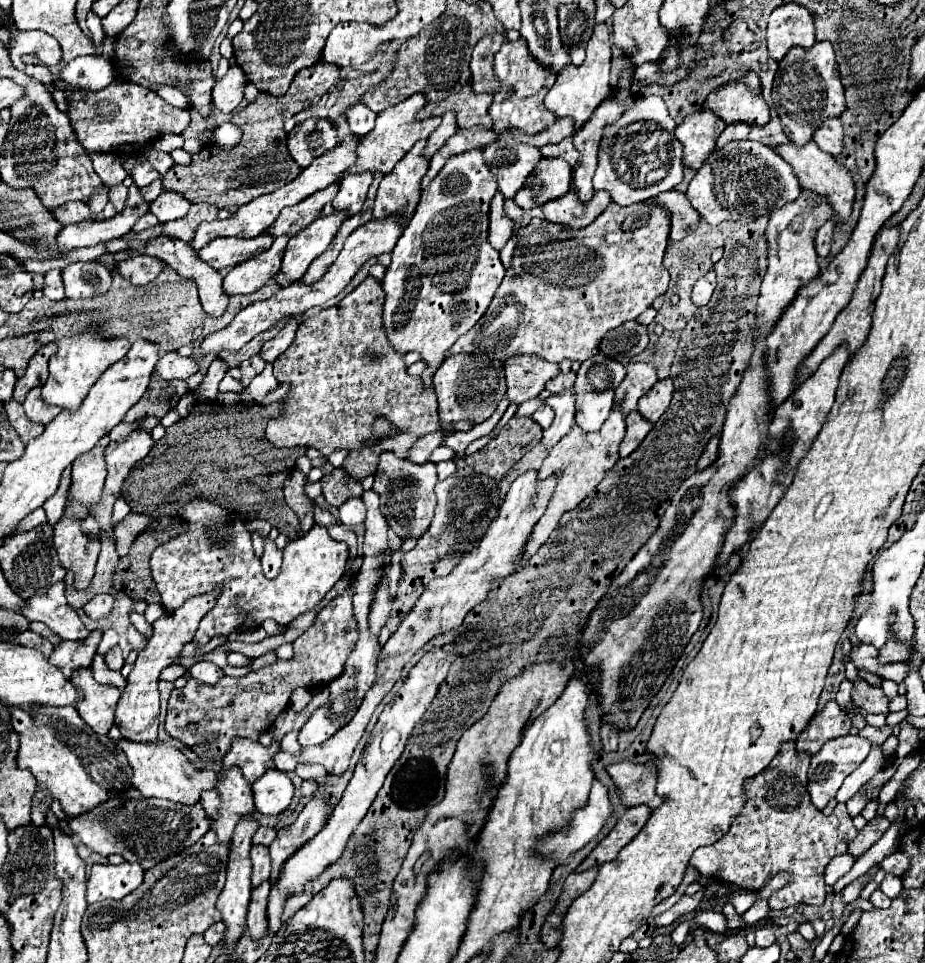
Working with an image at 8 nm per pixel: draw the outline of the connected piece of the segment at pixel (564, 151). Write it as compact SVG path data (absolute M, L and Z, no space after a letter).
M565 138L563 142L559 142L559 144L547 144L545 148L541 148L541 154L545 156L545 158L563 158L563 160L567 160L571 166L575 166L577 164L577 158L579 158L579 152L577 152L577 148L573 146L573 142L571 142L571 138Z

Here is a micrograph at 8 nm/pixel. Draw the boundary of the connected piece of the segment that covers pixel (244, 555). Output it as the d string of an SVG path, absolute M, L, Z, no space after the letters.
M195 496L191 502L187 502L183 508L177 510L177 516L181 520L181 526L185 524L183 532L169 540L167 544L161 544L153 556L151 556L151 572L153 582L157 584L157 590L161 594L161 606L165 612L177 610L189 596L201 596L211 594L219 590L217 604L201 618L201 624L193 636L193 644L207 644L215 636L229 638L233 632L245 632L259 628L267 618L273 618L275 622L287 626L297 616L317 608L321 600L327 596L327 592L335 586L335 582L343 576L345 564L347 564L347 544L341 544L333 538L329 538L325 526L313 526L303 538L289 540L283 548L282 570L273 580L267 580L261 572L259 558L255 556L252 546L251 533L245 528L245 520L227 508L223 508L217 502L211 502L207 498Z

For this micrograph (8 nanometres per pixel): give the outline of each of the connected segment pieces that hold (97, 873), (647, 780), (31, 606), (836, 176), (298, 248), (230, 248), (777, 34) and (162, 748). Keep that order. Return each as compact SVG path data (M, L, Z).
M93 864L87 880L87 902L91 904L105 898L121 900L123 896L141 886L143 874L145 870L141 868L141 864Z
M617 762L607 766L609 776L617 784L623 802L631 806L645 804L649 808L661 806L667 798L659 796L655 792L657 786L657 768L647 762L647 764L633 764L633 762Z
M55 582L43 596L31 596L19 612L29 622L39 620L47 624L63 640L81 640L89 634L79 614L65 600L65 582Z
M811 140L807 142L805 146L797 146L793 142L787 142L787 144L777 144L777 146L771 146L787 164L793 166L793 174L799 178L799 184L805 186L807 190L813 190L817 194L825 194L829 204L833 206L835 214L845 220L849 214L851 214L851 208L853 208L853 198L855 198L855 184L851 180L851 174L829 154L821 152L817 148L817 144Z
M347 212L319 216L311 226L307 226L303 232L295 234L287 244L277 282L281 286L289 286L295 280L299 280L305 274L305 268L309 268L309 264L333 244L335 236L347 216L349 216Z
M261 234L253 240L241 240L241 238L213 238L209 244L197 250L197 256L213 266L215 270L235 266L241 260L247 260L247 256L253 256L257 252L263 252L273 242L271 234Z
M781 4L771 12L767 24L767 48L773 60L781 60L793 46L811 48L815 44L815 14L805 6Z
M119 738L117 748L121 748L133 768L133 786L145 798L165 798L181 804L195 804L205 788L213 788L213 770L199 770L179 748L167 742L135 742Z

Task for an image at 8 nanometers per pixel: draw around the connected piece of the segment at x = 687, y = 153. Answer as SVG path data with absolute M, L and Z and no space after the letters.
M705 108L685 116L675 128L675 136L683 144L683 164L695 170L701 168L709 152L715 148L715 140L723 128L725 122Z

